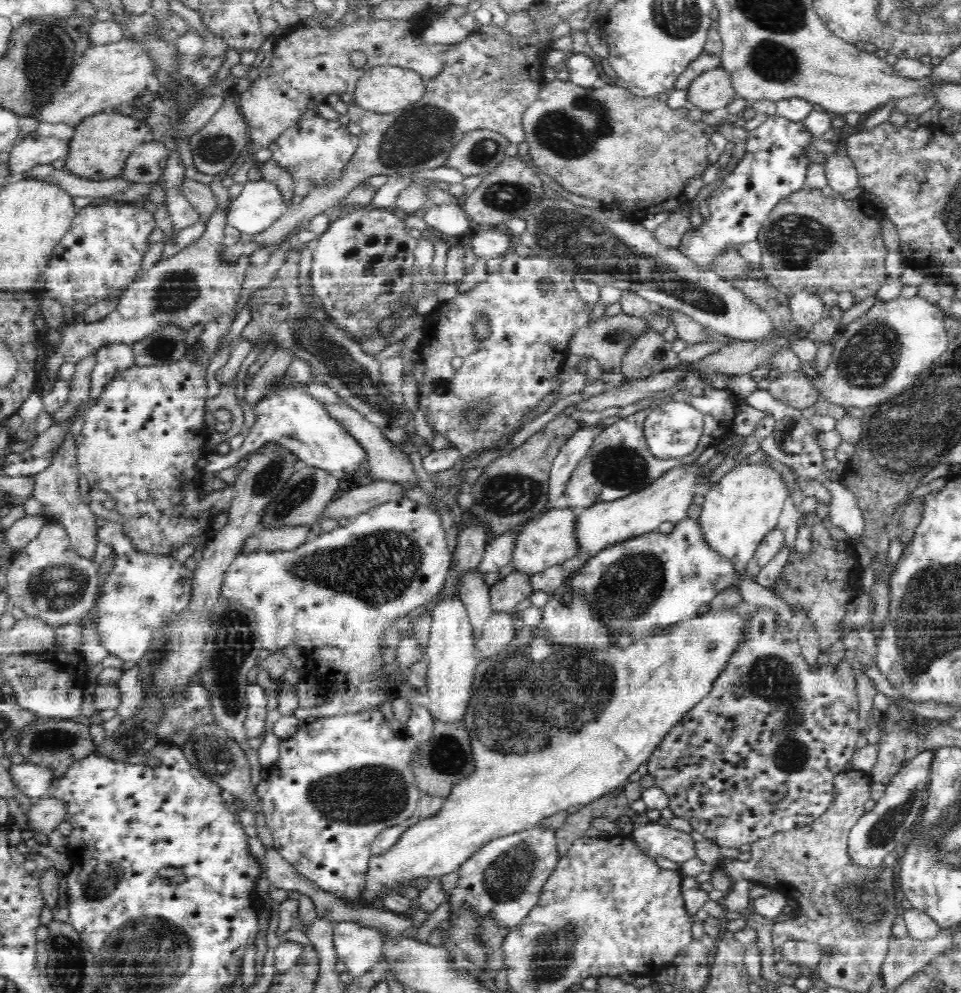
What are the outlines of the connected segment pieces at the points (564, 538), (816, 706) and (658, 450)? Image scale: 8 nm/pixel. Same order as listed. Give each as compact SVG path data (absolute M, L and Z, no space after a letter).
M561 505L558 509L550 510L526 524L512 528L514 535L517 536L517 540L514 541L512 560L515 562L516 571L533 575L578 556L577 518L572 507Z
M753 609L752 612L749 612L749 616L746 617L746 622L744 625L744 636L741 637L740 644L737 645L738 652L732 656L732 660L730 660L730 664L728 664L728 668L724 670L724 674L720 672L720 676L717 677L716 682L712 684L714 688L712 688L712 694L706 698L702 698L700 700L700 704L696 704L694 708L690 708L688 712L681 717L680 722L664 736L664 740L660 740L660 744L657 746L657 750L652 754L650 761L647 762L648 772L655 778L655 785L658 788L661 788L670 798L669 808L672 810L674 816L676 818L685 818L690 822L693 830L696 832L700 832L704 836L704 838L708 840L713 840L719 847L724 848L740 848L743 844L754 844L756 840L760 840L760 838L774 836L774 834L778 832L784 832L784 830L794 829L794 828L802 828L802 826L806 824L812 824L817 818L820 818L826 810L828 810L829 804L832 802L832 792L833 792L833 784L834 778L849 767L850 763L853 760L853 755L856 753L859 745L863 743L863 735L860 733L860 730L863 729L863 722L858 715L858 695L856 691L856 683L854 670L852 669L852 665L850 662L843 658L839 664L831 665L814 665L808 666L808 663L804 662L804 658L802 658L802 654L800 654L801 646L796 642L796 634L797 632L793 629L793 623L787 623L782 620L782 617L776 612L774 609Z
M665 400L643 421L643 430L650 451L661 459L673 459L692 454L703 435L703 416L691 404L684 401Z

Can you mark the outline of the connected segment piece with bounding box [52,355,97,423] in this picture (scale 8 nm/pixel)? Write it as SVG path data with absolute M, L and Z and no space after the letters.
M95 355L86 357L75 366L75 373L71 380L68 402L64 408L52 414L52 422L58 422L66 419L73 419L77 414L77 408L90 396L91 372L94 372L97 358Z

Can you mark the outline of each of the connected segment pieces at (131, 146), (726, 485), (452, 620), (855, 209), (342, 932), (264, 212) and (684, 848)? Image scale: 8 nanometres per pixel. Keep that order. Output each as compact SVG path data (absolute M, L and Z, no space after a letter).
M100 111L98 115L87 116L75 126L64 170L88 180L108 180L119 176L131 152L140 144L152 140L150 130L147 123L113 111Z
M749 461L748 464L738 463L718 484L706 490L704 495L702 512L698 518L704 532L704 541L720 557L726 557L732 564L736 564L738 572L744 572L748 560L752 560L768 532L777 528L790 491L782 476L770 465Z
M453 593L442 600L431 611L432 627L426 647L425 658L428 661L427 682L423 690L423 701L433 720L442 724L460 722L466 714L472 696L474 672L480 658L475 647L473 627L463 601Z
M800 188L774 206L759 230L757 240L762 251L763 276L767 277L768 283L790 297L800 290L820 295L828 290L837 293L848 290L856 303L866 300L868 296L876 296L878 289L889 280L884 267L888 250L880 229L881 218L881 210L872 200L830 198L821 189Z
M355 922L336 923L333 928L333 945L338 959L344 961L346 971L352 977L369 972L383 961L385 930L360 926Z
M260 179L257 181L246 181L241 193L231 200L227 210L227 225L236 228L242 236L258 234L266 228L270 228L286 211L282 192L271 181Z
M644 824L634 828L631 836L637 844L644 844L644 852L648 852L648 856L652 856L653 859L661 856L684 863L696 857L695 842L690 833L676 830L669 825Z

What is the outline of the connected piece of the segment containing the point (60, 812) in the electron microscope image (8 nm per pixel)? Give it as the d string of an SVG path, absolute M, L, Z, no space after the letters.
M47 796L33 801L28 811L28 823L34 831L39 831L48 836L54 832L59 824L64 822L65 804L56 797Z

